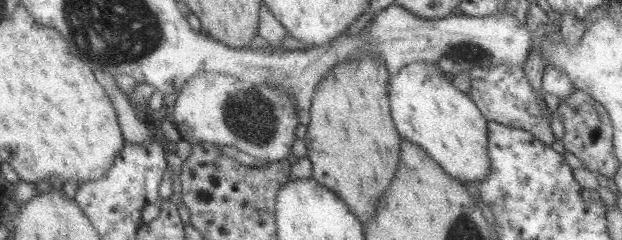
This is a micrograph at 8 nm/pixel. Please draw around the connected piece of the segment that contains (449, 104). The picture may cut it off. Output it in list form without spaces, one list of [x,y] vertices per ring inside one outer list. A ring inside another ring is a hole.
[[[437,63],[407,64],[388,81],[390,117],[403,141],[421,147],[443,172],[461,184],[476,183],[489,173],[487,156],[488,123],[467,94],[451,84],[450,76],[441,73]]]

